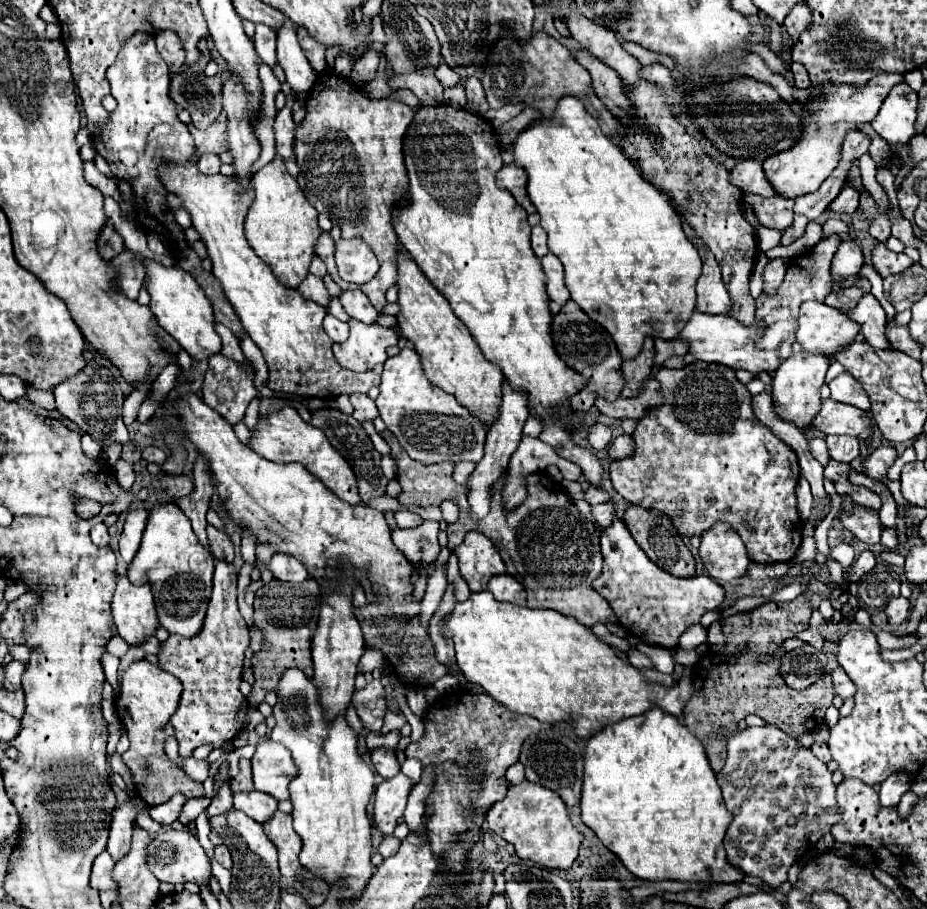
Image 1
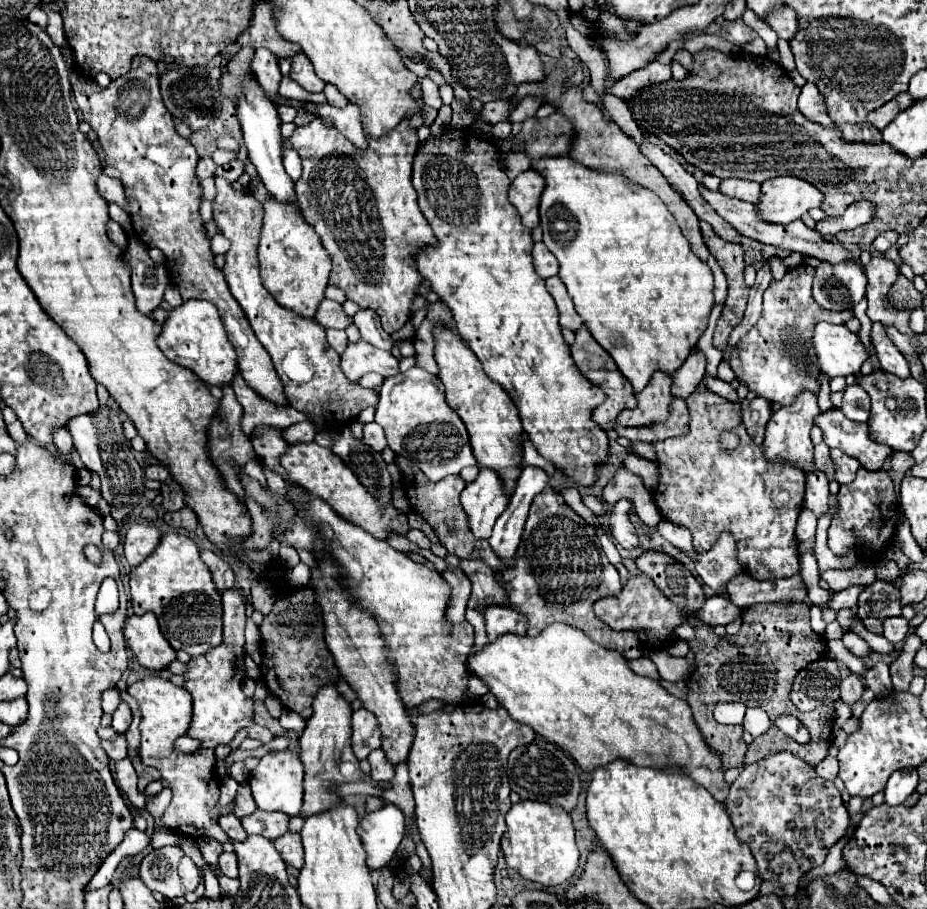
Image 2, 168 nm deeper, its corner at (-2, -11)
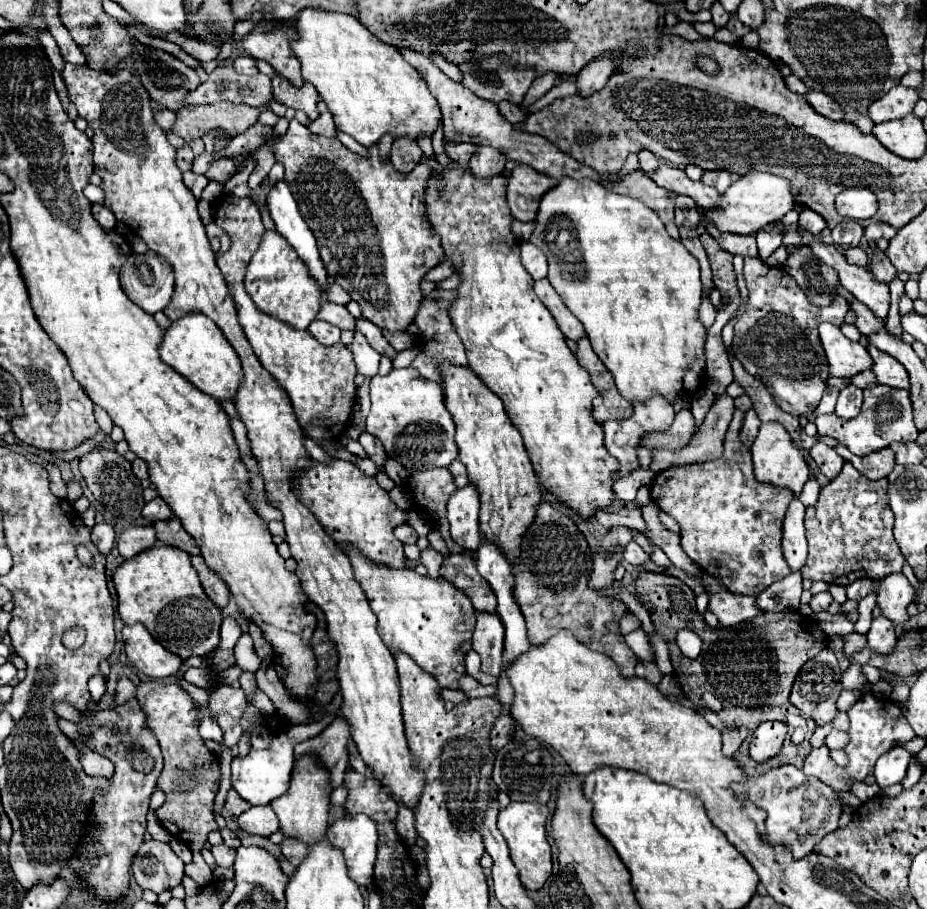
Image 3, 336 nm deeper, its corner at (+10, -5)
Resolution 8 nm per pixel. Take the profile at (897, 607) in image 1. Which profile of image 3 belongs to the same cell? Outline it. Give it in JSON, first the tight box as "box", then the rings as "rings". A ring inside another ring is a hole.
{"box":[867,617,897,655],"rings":[[[877,617],[871,623],[871,629],[867,633],[867,645],[871,651],[881,653],[881,655],[889,655],[893,653],[897,643],[897,633],[893,629],[893,623],[887,621],[885,617]]]}

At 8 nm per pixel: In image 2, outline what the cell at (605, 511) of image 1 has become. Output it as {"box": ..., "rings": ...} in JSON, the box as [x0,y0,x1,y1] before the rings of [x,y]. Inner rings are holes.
{"box":[607,499,639,549],"rings":[[[621,499],[611,509],[611,513],[607,515],[609,517],[609,533],[611,533],[611,537],[625,549],[637,547],[637,543],[639,543],[637,531],[633,527],[633,523],[629,521],[629,509],[631,509],[629,499]]]}

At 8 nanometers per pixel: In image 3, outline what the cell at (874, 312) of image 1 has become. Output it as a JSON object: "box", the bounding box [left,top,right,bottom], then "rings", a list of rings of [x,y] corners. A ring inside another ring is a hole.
{"box":[867,345,909,391],"rings":[[[869,345],[867,351],[875,361],[873,373],[877,375],[877,381],[881,385],[889,385],[889,387],[895,387],[895,389],[907,389],[909,391],[909,377],[905,373],[905,367],[897,359],[889,357],[887,353],[881,353],[873,345]]]}

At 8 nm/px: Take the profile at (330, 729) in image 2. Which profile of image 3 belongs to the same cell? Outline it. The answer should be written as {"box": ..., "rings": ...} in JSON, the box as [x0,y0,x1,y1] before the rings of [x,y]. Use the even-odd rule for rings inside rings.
{"box":[271,757,329,845],"rings":[[[315,757],[299,759],[293,773],[291,787],[287,793],[271,801],[271,807],[279,819],[279,829],[285,839],[297,839],[307,845],[319,843],[327,835],[327,815],[329,815],[329,773],[317,763]]]}

